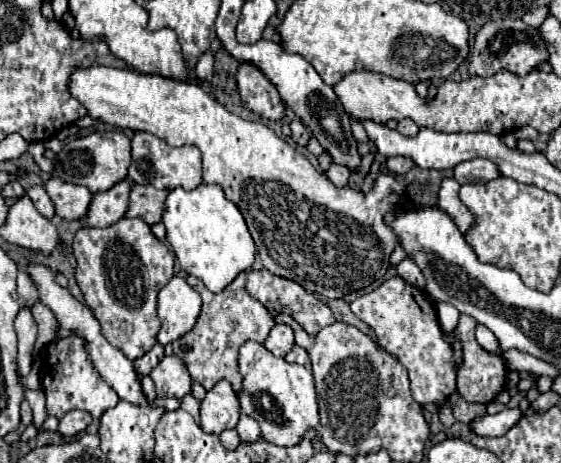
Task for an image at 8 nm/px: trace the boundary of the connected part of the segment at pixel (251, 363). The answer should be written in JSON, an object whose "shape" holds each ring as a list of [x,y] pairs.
{"shape":[[[247,340],[239,346],[239,372],[243,376],[243,386],[237,392],[241,414],[257,420],[263,438],[277,446],[293,446],[303,438],[307,428],[319,424],[317,394],[313,384],[313,374],[309,368],[299,364],[289,364],[283,358],[273,356],[263,344]]]}

